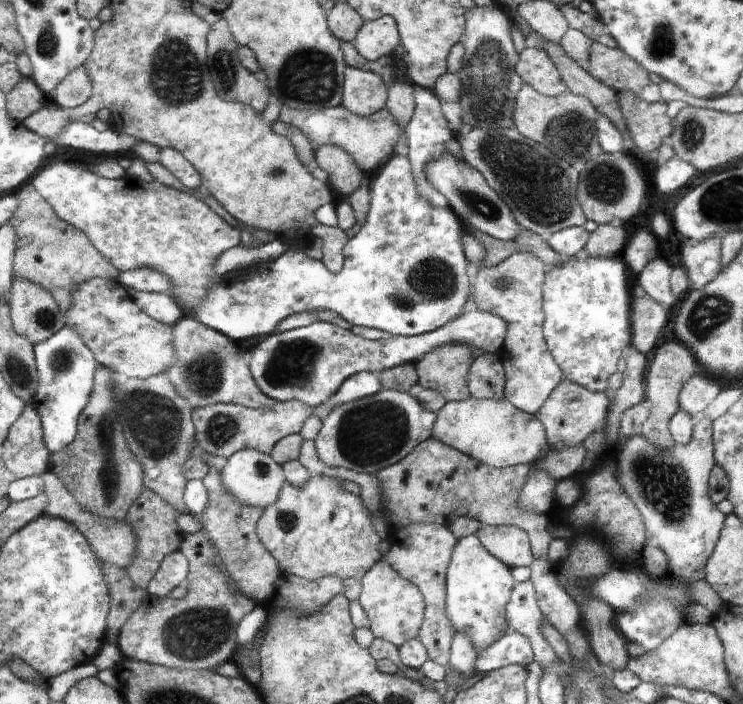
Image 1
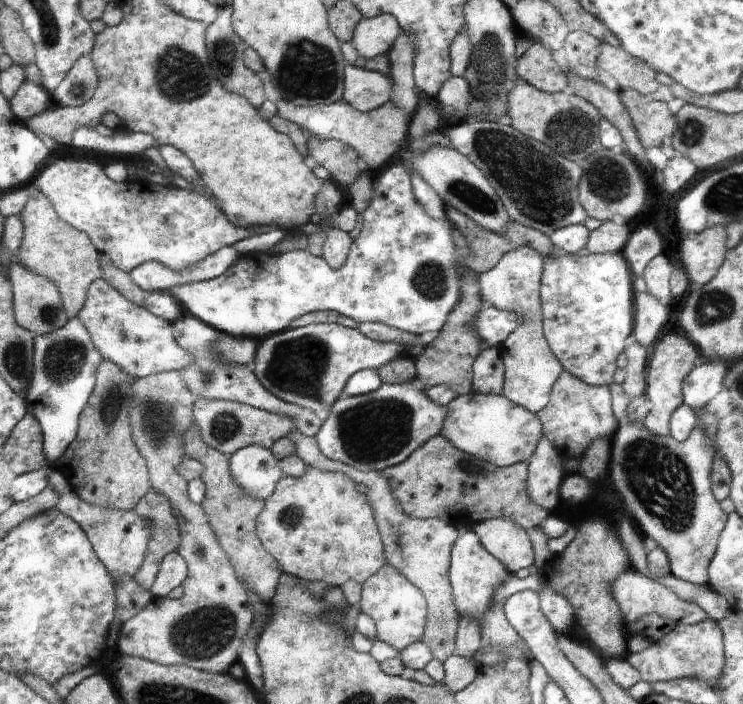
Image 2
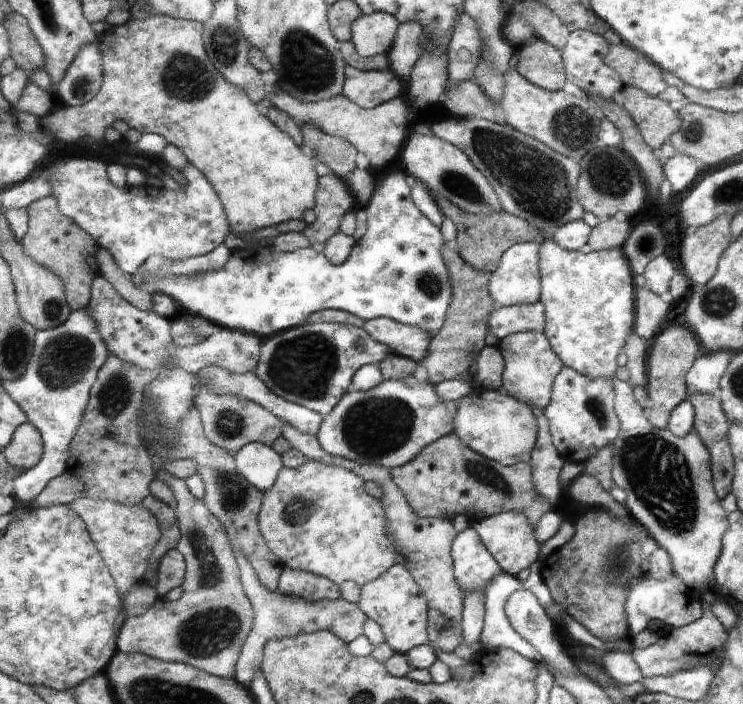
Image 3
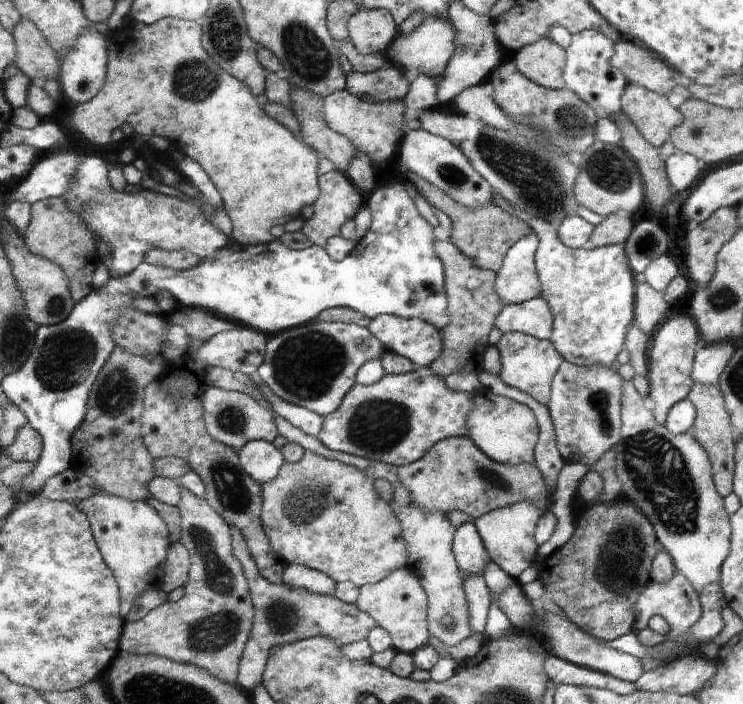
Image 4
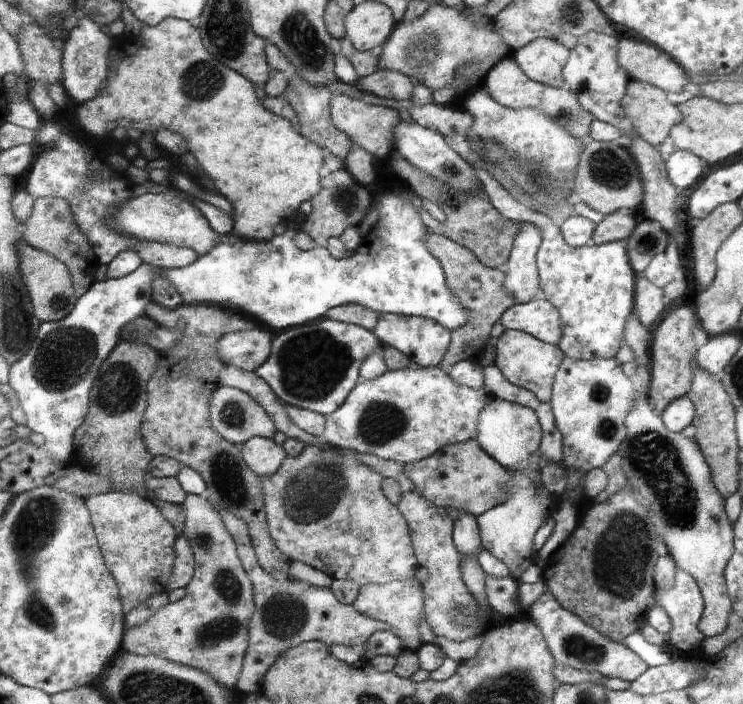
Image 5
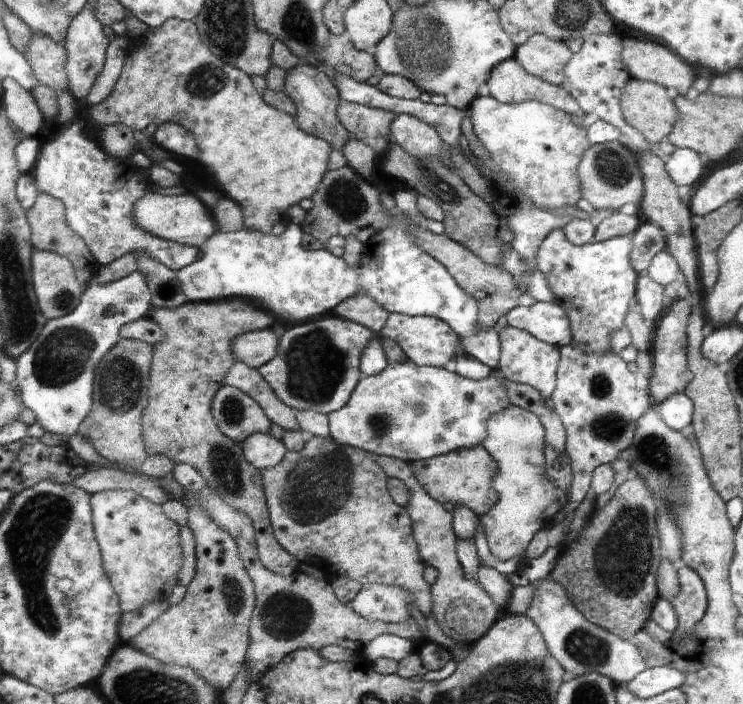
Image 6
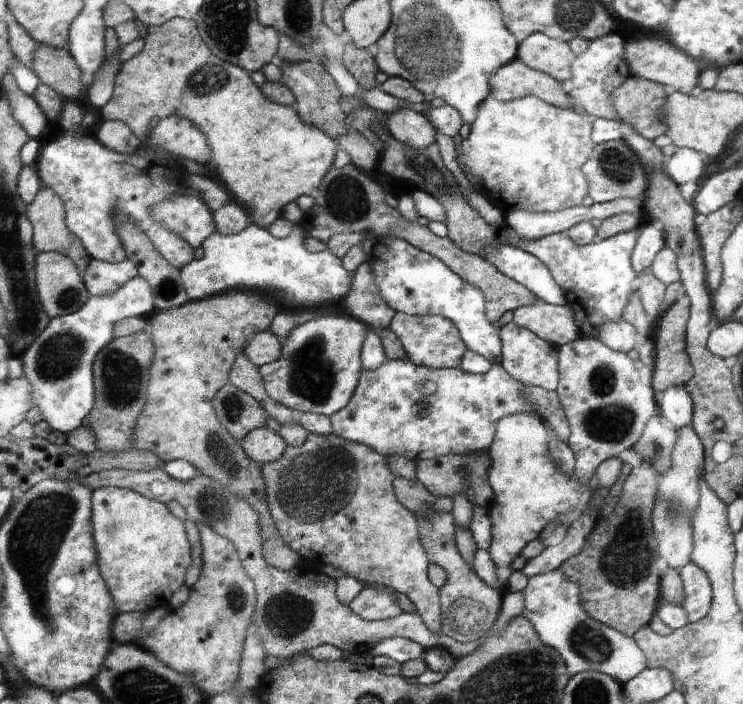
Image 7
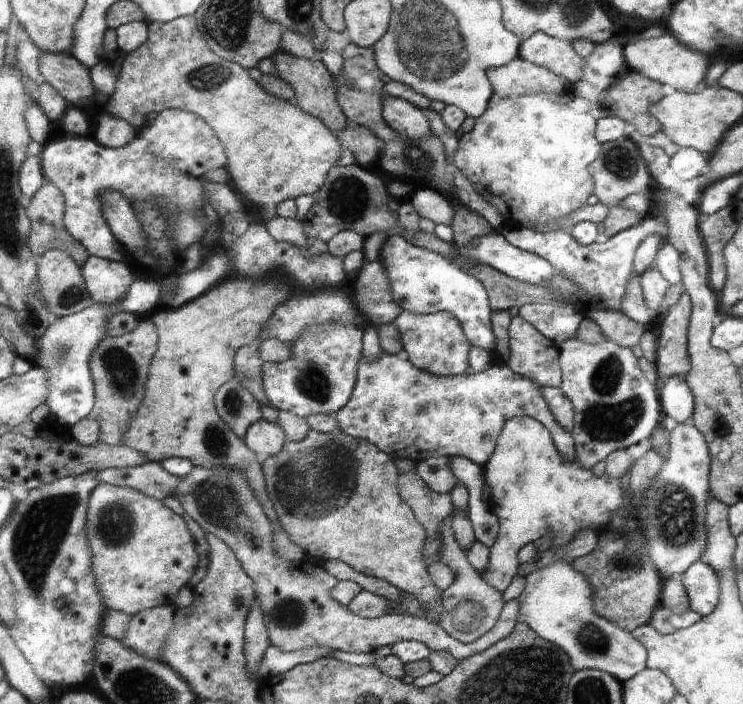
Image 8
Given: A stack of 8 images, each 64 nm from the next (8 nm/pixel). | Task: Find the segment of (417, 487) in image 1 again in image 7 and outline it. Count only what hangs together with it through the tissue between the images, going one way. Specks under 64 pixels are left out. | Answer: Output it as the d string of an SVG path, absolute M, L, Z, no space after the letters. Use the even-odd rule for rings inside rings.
M488 454L471 457L468 455L442 455L438 458L417 461L416 479L420 481L431 495L450 497L464 493L471 504L490 506L494 496L493 487L489 484L491 458Z

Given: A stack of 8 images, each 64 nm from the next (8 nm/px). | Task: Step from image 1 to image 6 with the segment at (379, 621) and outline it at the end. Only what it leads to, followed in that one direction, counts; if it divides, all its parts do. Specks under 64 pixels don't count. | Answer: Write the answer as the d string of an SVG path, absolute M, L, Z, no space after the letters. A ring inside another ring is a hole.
M372 583L361 586L349 605L366 620L399 623L410 618L408 603L413 601L402 588Z

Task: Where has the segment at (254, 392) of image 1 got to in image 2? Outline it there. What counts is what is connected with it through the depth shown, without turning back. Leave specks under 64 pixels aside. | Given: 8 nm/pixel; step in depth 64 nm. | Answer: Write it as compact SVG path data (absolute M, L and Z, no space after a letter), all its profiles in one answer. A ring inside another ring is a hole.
M188 314L182 316L180 319L176 319L171 324L171 327L177 343L195 356L192 364L178 370L183 376L183 381L187 384L187 387L193 392L195 400L224 399L227 401L238 401L259 409L266 409L271 413L285 414L293 419L297 425L297 429L304 434L304 436L316 436L322 426L323 420L320 419L314 411L305 409L294 403L287 403L277 396L274 396L261 383L252 367L226 364L220 355L211 350L211 346L217 339L218 334L215 328L204 324L201 320L198 320L197 317L192 317Z

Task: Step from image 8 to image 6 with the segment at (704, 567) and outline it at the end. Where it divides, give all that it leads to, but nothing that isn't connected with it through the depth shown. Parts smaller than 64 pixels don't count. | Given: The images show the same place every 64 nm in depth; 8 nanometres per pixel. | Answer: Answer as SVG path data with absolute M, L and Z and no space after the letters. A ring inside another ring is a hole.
M682 564L677 569L680 592L670 601L678 614L678 626L674 635L685 639L691 635L694 625L707 609L707 590L703 580L693 568Z

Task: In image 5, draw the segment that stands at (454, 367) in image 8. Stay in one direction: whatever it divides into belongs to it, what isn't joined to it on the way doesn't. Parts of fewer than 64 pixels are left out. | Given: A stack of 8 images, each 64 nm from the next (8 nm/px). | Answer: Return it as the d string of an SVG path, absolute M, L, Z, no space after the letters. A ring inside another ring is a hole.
M382 313L380 316L372 332L377 335L382 345L397 348L411 360L413 365L418 367L438 367L442 364L451 346L451 329L438 321L420 317L407 317L394 313Z

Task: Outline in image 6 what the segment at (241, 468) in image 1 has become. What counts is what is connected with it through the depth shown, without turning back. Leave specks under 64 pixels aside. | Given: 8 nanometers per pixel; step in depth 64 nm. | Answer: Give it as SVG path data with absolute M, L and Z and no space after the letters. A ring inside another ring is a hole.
M254 433L243 440L241 447L245 456L258 470L267 469L280 463L288 454L286 445L270 433Z

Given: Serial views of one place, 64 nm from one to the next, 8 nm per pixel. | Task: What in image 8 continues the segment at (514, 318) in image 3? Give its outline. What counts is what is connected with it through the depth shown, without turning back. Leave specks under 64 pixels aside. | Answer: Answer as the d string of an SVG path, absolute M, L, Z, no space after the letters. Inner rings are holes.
M536 303L525 304L519 308L518 316L530 321L542 334L560 346L561 342L575 337L576 331L583 321L583 311L570 304Z

